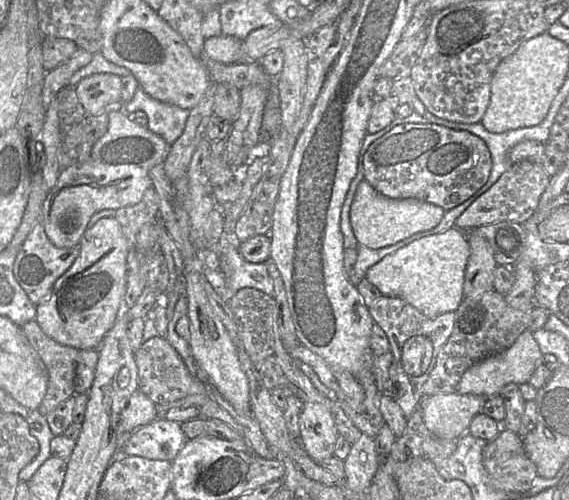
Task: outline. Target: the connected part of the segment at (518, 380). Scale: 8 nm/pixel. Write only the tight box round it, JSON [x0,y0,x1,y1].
[457,329,542,400]

